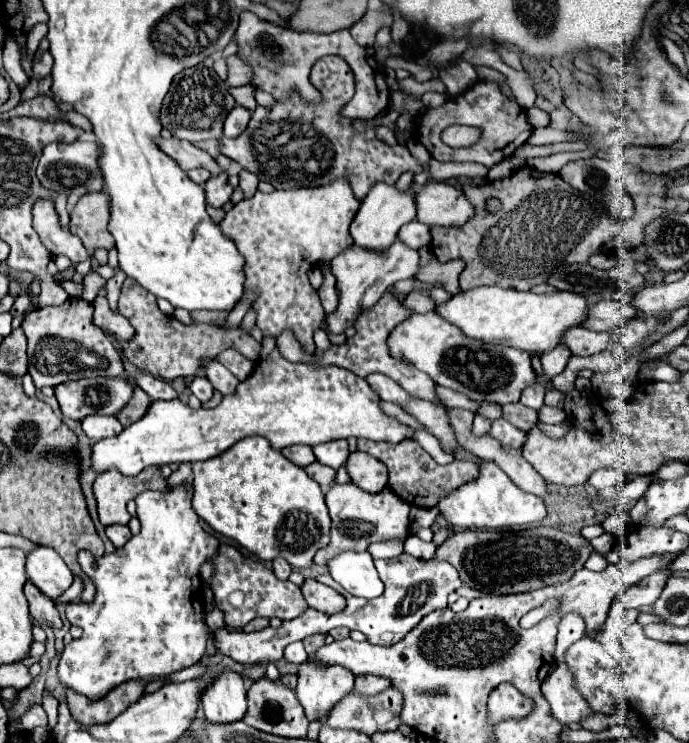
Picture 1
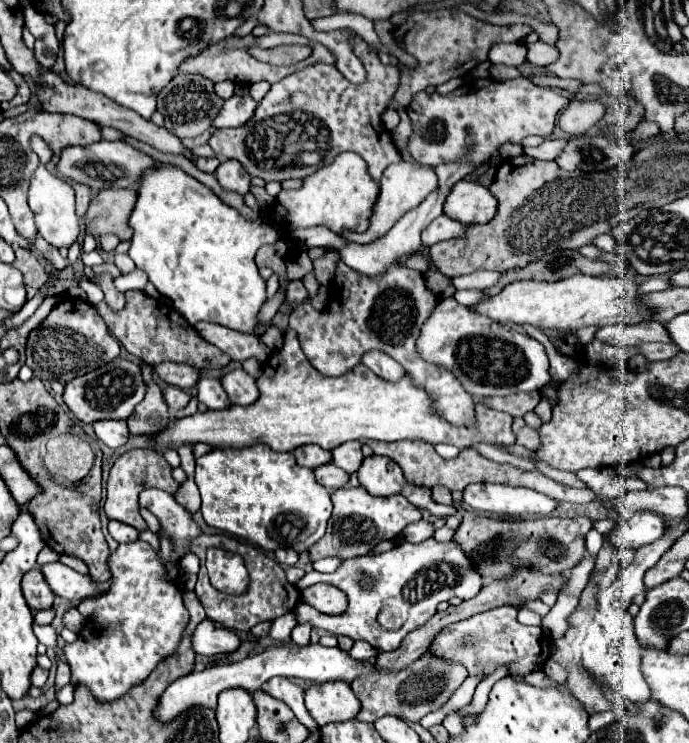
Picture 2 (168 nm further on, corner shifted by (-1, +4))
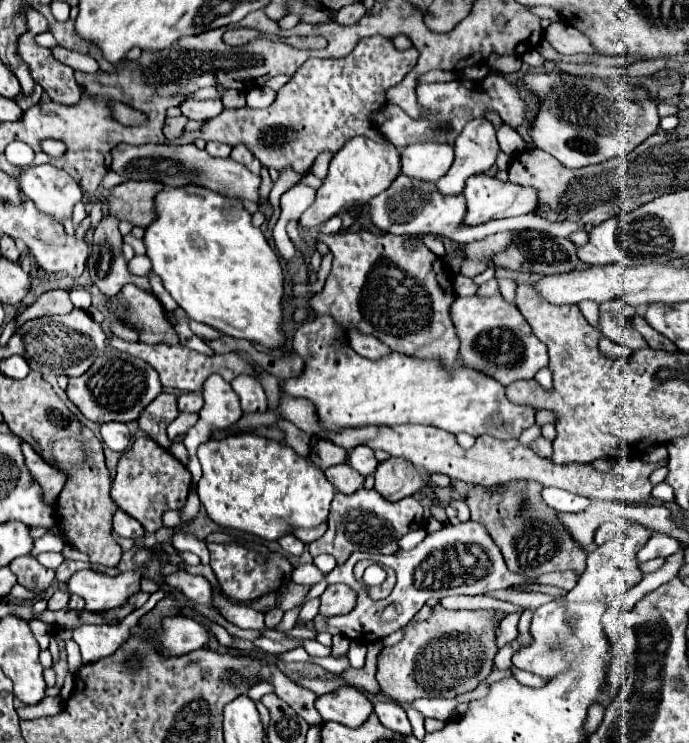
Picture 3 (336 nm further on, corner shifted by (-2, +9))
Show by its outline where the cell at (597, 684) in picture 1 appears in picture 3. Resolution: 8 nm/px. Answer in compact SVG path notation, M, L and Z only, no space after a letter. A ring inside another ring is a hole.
M516 667L512 669L512 673L514 673L514 677L516 677L520 683L524 683L524 685L528 685L528 687L542 687L542 685L546 685L546 679L538 677L538 675L532 675L532 673L526 673L526 671L518 671Z

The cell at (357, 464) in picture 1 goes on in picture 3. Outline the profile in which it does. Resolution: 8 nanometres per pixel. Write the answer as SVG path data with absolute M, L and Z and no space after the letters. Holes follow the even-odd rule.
M390 457L378 463L374 471L374 489L388 501L398 501L416 493L436 499L436 487L424 481L416 467L402 457Z

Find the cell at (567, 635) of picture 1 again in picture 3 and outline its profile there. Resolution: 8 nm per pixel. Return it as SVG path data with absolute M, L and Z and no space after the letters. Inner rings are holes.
M516 611L516 613L510 613L510 615L506 615L506 619L502 621L502 635L496 639L496 643L498 643L498 649L500 647L504 647L506 643L510 643L514 637L516 637L516 625L518 625L518 621L520 621L520 611Z

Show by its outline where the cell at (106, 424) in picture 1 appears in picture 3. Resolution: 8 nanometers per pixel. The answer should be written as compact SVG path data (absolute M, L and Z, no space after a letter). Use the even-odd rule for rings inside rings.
M102 423L102 441L112 451L126 451L130 445L130 429L126 423Z

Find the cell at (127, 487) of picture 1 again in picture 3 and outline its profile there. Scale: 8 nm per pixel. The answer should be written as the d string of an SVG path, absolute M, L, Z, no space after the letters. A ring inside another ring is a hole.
M138 437L132 449L124 451L118 461L118 473L112 481L112 499L116 505L138 519L146 533L156 533L162 527L162 513L168 509L182 509L190 491L192 475L190 471L174 459L164 447L154 443L150 437Z

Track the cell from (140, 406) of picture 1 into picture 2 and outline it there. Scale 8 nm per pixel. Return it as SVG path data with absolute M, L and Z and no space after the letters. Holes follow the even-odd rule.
M141 362L141 370L143 370L143 380L147 382L147 394L145 394L143 402L137 404L135 412L127 420L129 432L135 434L135 436L139 436L139 434L157 434L171 420L169 406L165 404L163 392L151 378L153 368L149 364Z

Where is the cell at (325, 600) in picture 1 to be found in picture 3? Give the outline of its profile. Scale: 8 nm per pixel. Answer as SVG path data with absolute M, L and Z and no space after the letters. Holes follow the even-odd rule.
M328 585L326 591L320 595L320 613L324 617L344 615L354 609L356 595L346 585Z

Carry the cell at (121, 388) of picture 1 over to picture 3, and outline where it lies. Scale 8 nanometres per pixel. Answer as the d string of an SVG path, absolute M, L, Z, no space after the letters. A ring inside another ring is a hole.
M108 349L84 375L72 377L66 387L68 399L80 409L86 419L94 423L136 421L142 407L146 407L146 403L150 403L160 391L162 383L158 379L158 373L146 361L116 349Z

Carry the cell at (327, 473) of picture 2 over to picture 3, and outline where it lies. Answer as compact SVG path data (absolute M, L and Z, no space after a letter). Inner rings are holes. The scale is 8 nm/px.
M342 463L342 465L334 465L334 467L328 467L324 471L326 479L340 491L340 493L354 493L356 489L362 487L364 483L364 475L358 475L358 471L354 471L350 465Z

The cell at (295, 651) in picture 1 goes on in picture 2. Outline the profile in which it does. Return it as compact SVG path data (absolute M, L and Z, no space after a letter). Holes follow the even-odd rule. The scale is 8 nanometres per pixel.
M297 624L291 630L291 642L295 642L297 646L309 644L309 632L311 632L311 624Z

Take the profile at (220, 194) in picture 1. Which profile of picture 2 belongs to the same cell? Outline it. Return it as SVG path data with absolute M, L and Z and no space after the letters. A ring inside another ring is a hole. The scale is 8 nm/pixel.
M225 160L221 164L221 168L215 170L215 176L217 176L221 188L225 188L225 190L235 190L239 194L249 192L251 176L245 172L245 168L241 168L241 164L237 164L237 160Z

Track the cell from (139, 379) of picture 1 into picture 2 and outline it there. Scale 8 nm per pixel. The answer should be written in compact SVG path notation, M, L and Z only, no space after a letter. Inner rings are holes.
M167 386L167 388L163 390L163 396L165 396L165 402L169 404L169 408L171 408L173 412L185 408L185 406L189 404L189 400L191 400L191 396L189 396L187 392L183 392L181 388L177 388L177 386Z

